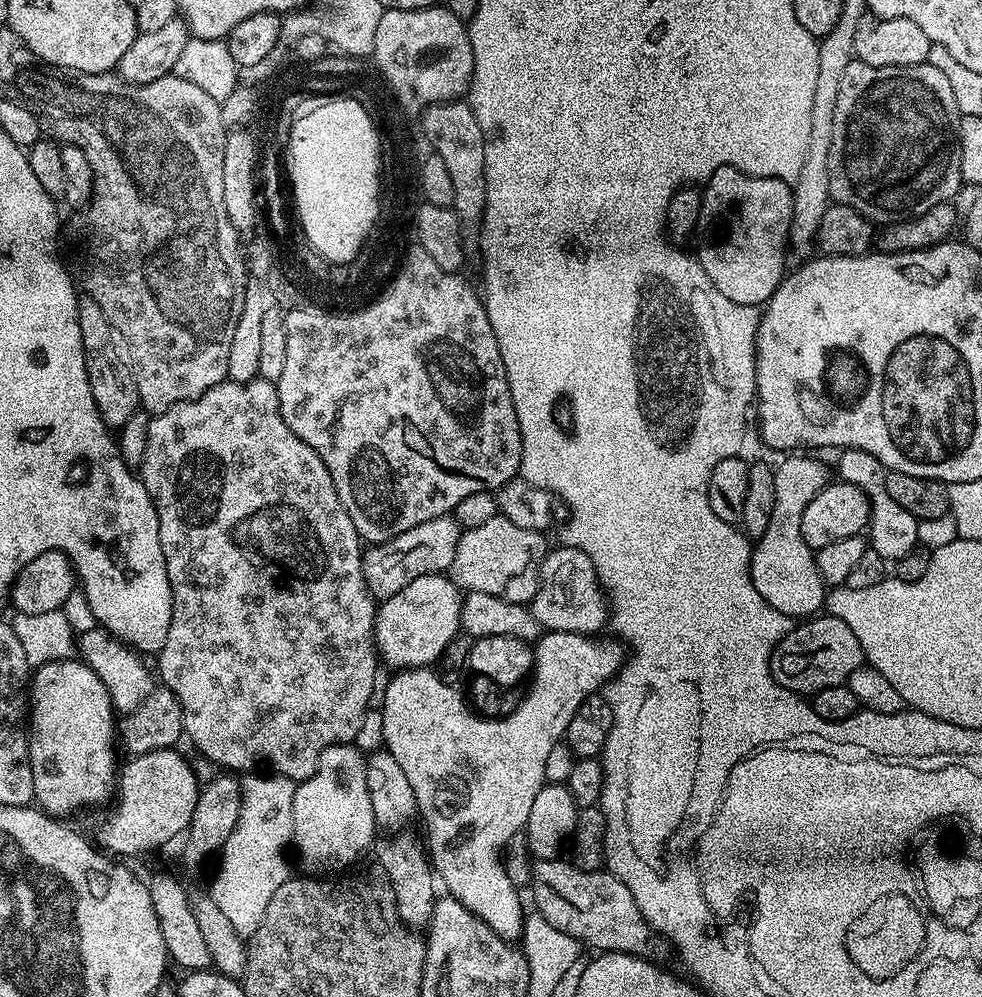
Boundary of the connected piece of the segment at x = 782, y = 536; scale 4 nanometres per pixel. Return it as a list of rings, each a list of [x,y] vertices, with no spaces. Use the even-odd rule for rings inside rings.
[[[788,454],[785,456],[788,457],[780,465],[777,463],[774,468],[776,473],[774,510],[770,514],[770,526],[766,526],[766,530],[755,541],[752,550],[752,581],[758,594],[762,594],[762,598],[766,598],[766,602],[770,602],[770,606],[774,606],[774,610],[793,618],[812,618],[825,607],[826,585],[818,574],[814,549],[806,542],[806,538],[802,538],[800,523],[802,522],[802,510],[806,510],[806,506],[810,506],[814,494],[818,494],[824,489],[825,484],[829,483],[830,476],[824,469],[823,462],[812,457],[815,455]]]

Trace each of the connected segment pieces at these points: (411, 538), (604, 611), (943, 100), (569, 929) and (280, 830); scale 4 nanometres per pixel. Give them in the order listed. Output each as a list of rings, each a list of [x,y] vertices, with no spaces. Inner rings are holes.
[[[451,515],[439,516],[430,522],[422,522],[422,526],[414,526],[414,530],[406,530],[406,534],[390,538],[385,544],[371,545],[363,553],[364,581],[369,594],[377,601],[382,601],[398,594],[402,586],[410,586],[414,578],[447,573],[454,560],[454,550],[460,541],[461,531],[460,525]]]
[[[556,546],[540,563],[538,587],[530,600],[530,609],[541,629],[549,632],[582,632],[596,634],[610,620],[606,593],[601,588],[594,566],[577,548]]]
[[[853,58],[850,66],[846,66],[846,74],[842,78],[842,90],[838,90],[838,106],[834,114],[834,138],[830,146],[830,194],[833,201],[858,210],[858,214],[862,214],[876,226],[901,223],[926,213],[934,206],[955,201],[955,196],[959,194],[964,184],[960,157],[960,117],[959,106],[955,101],[949,79],[942,74],[941,70],[927,62],[914,66],[870,66],[866,62]]]
[[[564,858],[536,860],[532,866],[531,890],[535,911],[585,949],[596,948],[592,950],[600,954],[621,952],[642,956],[653,962],[664,962],[660,960],[666,959],[668,952],[670,956],[668,941],[654,934],[644,921],[634,894],[607,870],[587,872]]]
[[[248,774],[242,780],[244,794],[240,802],[238,826],[227,833],[222,844],[220,869],[210,887],[210,895],[218,902],[218,910],[242,937],[258,930],[270,898],[278,894],[290,879],[288,856],[292,844],[292,815],[297,781],[271,774]],[[225,843],[225,844],[224,844]],[[224,848],[224,853],[223,852]],[[288,852],[288,856],[287,856]]]

